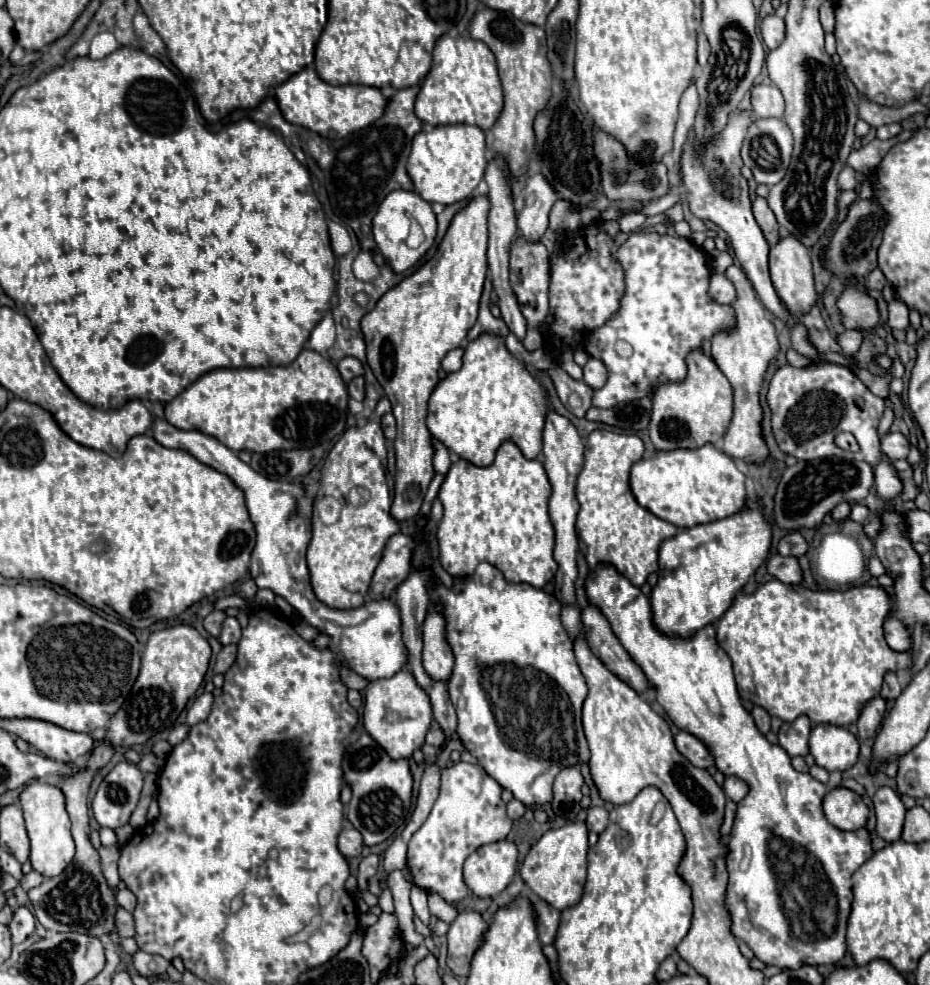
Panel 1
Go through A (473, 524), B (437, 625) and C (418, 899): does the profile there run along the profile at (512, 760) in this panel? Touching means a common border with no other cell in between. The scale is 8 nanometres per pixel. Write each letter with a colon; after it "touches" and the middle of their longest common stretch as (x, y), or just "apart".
A: touches (502, 574)
B: touches (445, 638)
C: apart

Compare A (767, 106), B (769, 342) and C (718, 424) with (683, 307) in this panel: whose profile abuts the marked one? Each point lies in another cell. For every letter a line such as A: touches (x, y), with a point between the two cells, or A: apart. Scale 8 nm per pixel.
A: apart
B: touches (734, 325)
C: touches (685, 374)

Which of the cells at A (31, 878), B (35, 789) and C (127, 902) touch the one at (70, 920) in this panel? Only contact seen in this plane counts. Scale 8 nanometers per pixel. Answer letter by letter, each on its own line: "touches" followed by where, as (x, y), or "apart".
A: touches (38, 885)
B: touches (70, 832)
C: touches (115, 898)

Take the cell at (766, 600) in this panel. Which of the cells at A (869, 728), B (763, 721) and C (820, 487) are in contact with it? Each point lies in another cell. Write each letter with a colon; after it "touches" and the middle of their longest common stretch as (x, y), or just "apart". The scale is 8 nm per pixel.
A: touches (864, 705)
B: touches (764, 710)
C: apart

